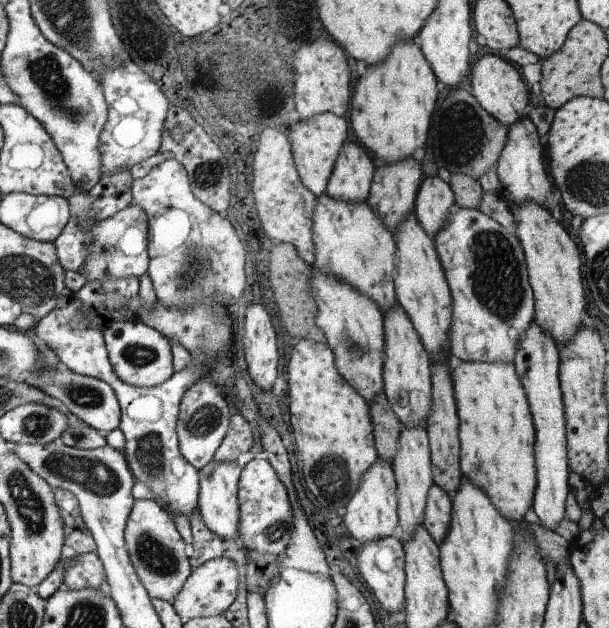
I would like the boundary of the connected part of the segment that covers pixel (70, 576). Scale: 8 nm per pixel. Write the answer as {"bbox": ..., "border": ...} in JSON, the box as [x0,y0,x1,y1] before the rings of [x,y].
{"bbox":[61,548,106,593],"border":[[[65,548],[64,551],[67,554],[67,557],[61,557],[61,559],[68,558],[67,561],[67,569],[65,569],[65,579],[63,579],[64,584],[69,587],[69,589],[73,589],[73,591],[81,591],[81,589],[97,589],[99,593],[103,593],[103,590],[100,590],[101,587],[106,588],[104,575],[104,567],[103,563],[101,563],[101,559],[97,557],[97,554],[93,552],[89,553],[72,553],[70,548]]]}

